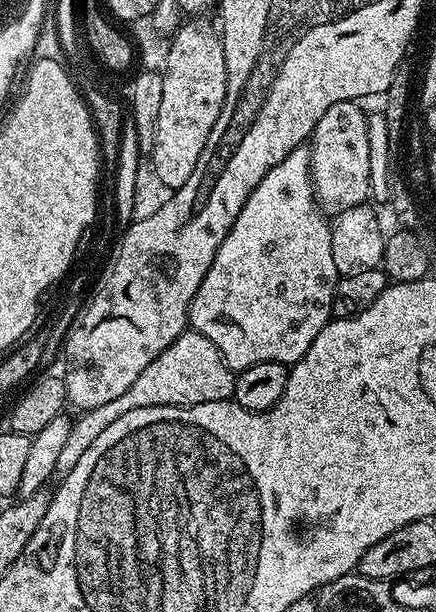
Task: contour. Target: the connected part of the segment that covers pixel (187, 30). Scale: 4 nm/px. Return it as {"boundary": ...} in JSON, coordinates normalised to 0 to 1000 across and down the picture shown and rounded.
{"boundary":[[[454,33],[415,39],[390,62],[385,103],[372,116],[360,227],[342,252],[362,288],[397,310],[413,309],[424,292],[443,286],[443,273],[452,273],[452,260],[461,260],[461,245],[470,242],[470,227],[479,227],[479,214],[489,214],[489,201],[498,201],[498,188],[507,188],[516,168],[521,118],[505,56],[447,34]]]}

